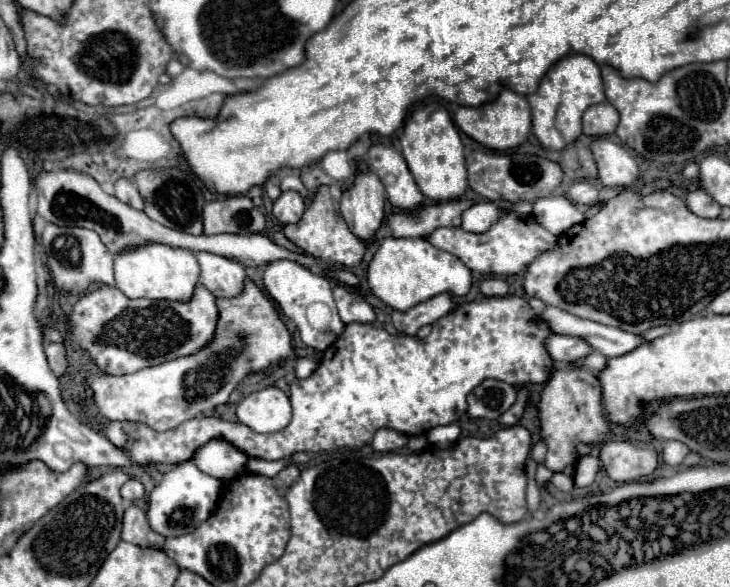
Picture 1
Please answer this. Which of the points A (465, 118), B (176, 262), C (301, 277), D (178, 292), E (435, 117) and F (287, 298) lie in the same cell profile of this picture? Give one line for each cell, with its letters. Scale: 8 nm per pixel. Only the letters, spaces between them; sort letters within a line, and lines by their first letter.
A
B D
C F
E

